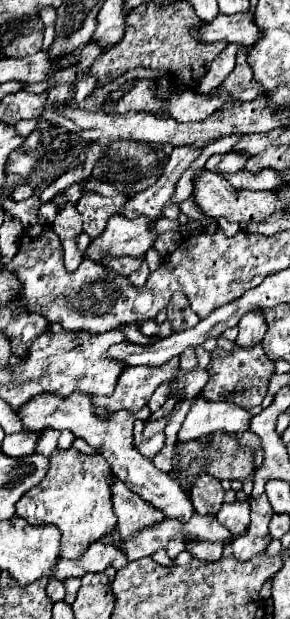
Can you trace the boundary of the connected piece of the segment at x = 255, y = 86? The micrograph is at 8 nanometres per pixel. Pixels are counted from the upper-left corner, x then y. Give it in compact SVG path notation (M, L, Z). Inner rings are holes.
M243 46L239 50L237 64L235 64L233 72L223 80L223 88L229 90L227 98L233 96L233 98L243 100L243 102L255 100L255 98L259 98L259 96L265 94L263 84L259 80L255 80L255 74L253 74L253 70L251 70L251 66L247 62L247 56L245 56L247 50L249 50L247 46Z

